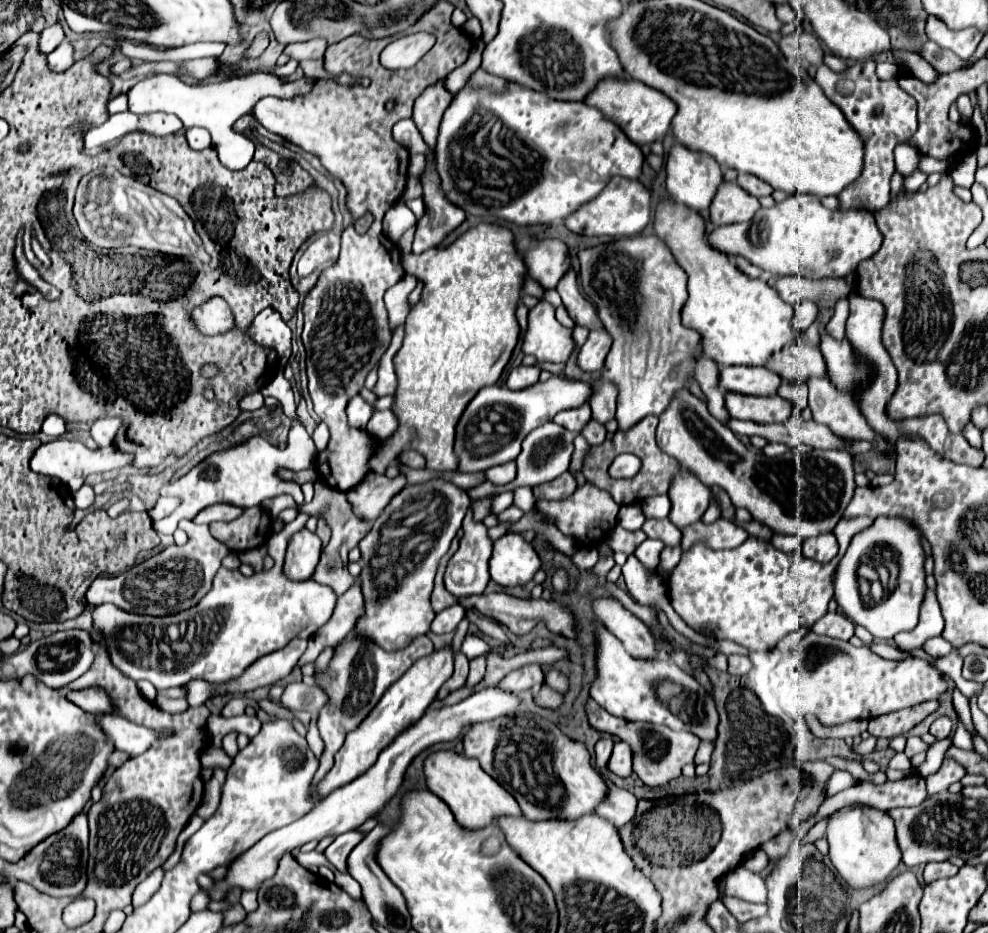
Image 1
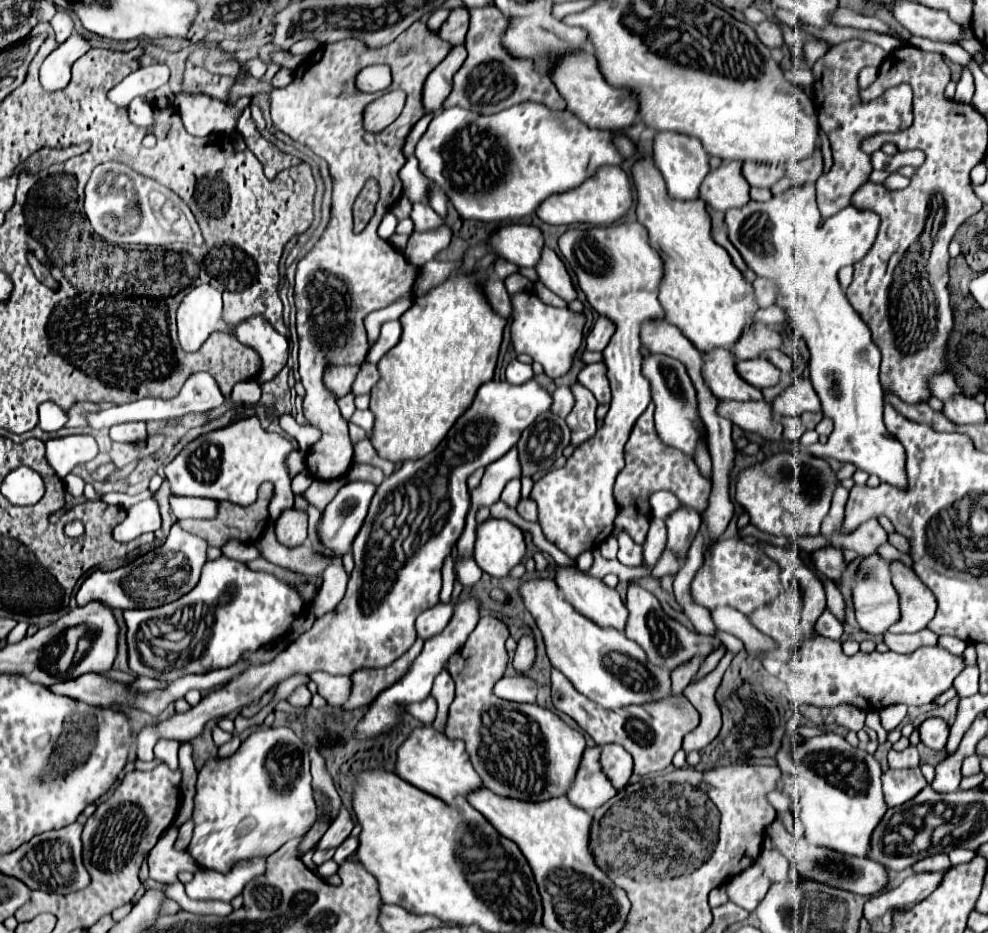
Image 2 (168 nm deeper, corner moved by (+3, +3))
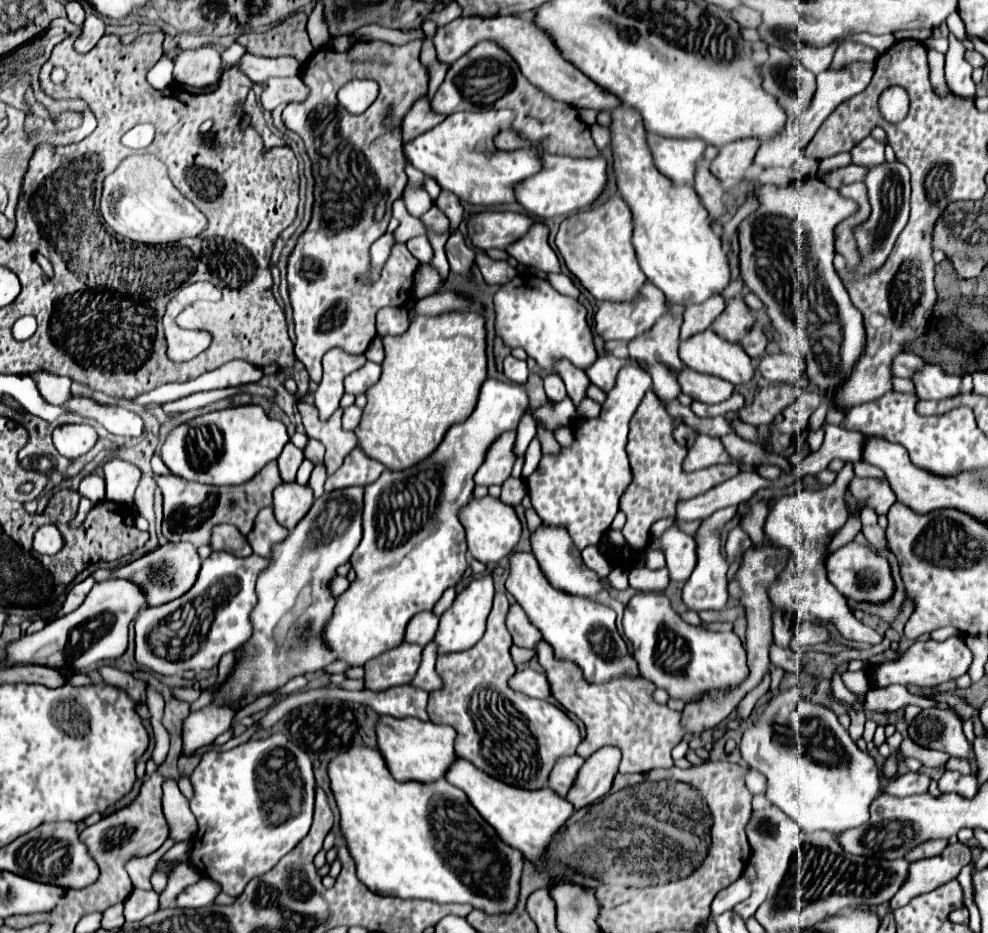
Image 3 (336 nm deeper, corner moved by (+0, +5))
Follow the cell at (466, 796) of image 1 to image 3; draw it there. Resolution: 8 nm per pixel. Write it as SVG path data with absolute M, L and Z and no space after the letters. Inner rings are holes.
M384 716L376 726L378 748L386 760L388 770L400 782L422 782L432 784L446 776L448 768L456 762L456 730L452 726L436 726L432 722L422 722L418 718L394 718Z

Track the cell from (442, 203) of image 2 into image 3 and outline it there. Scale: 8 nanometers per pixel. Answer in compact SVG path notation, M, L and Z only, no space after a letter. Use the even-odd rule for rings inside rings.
M454 230L446 242L446 256L450 262L450 270L456 274L468 274L474 262L474 250L466 246L460 230Z

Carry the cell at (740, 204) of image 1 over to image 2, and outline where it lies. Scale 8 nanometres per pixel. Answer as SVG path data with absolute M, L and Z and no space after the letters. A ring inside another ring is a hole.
M729 160L705 176L701 198L715 210L743 206L749 200L749 184L741 174L741 164L741 160Z

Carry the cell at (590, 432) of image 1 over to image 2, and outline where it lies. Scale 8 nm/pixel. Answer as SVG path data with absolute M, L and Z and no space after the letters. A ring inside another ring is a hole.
M579 382L571 384L569 390L573 392L575 404L573 410L567 414L565 422L571 428L571 444L579 446L581 442L585 442L587 438L591 438L597 430L597 420L595 420L595 410L597 410L597 400L595 396L581 386Z

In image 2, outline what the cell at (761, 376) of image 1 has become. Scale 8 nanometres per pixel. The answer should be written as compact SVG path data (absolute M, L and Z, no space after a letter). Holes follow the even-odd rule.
M753 358L753 360L743 360L737 362L737 372L743 380L753 384L755 388L767 388L775 386L781 378L781 370L775 368L769 360L765 358Z

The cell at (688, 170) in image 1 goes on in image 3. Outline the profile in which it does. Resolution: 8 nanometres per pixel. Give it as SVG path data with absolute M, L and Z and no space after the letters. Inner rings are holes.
M648 134L648 146L654 156L656 168L672 180L672 184L694 184L696 164L704 156L704 140L680 140Z

